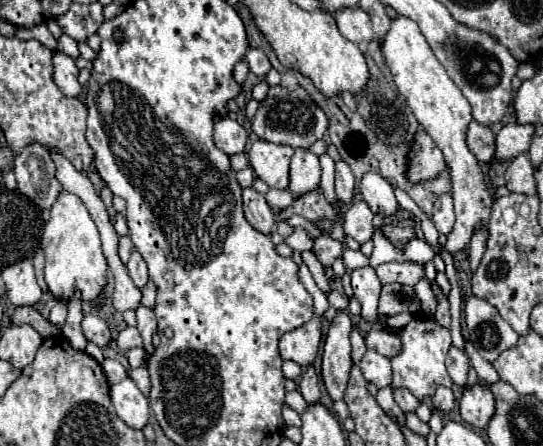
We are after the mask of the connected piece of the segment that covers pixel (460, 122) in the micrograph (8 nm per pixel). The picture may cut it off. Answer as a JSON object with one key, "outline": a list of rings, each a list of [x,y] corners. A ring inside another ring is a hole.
{"outline":[[[396,16],[390,24],[388,34],[382,40],[382,54],[386,58],[386,66],[400,90],[406,98],[406,104],[424,126],[424,130],[432,136],[436,146],[444,152],[452,174],[452,198],[456,208],[456,224],[454,230],[448,234],[446,250],[456,258],[468,256],[468,242],[482,222],[488,220],[492,210],[492,194],[484,184],[484,174],[474,158],[474,154],[466,146],[466,128],[472,122],[470,118],[470,104],[458,90],[458,86],[450,80],[444,66],[436,60],[434,52],[430,50],[426,38],[422,36],[418,24],[406,16]]]}

